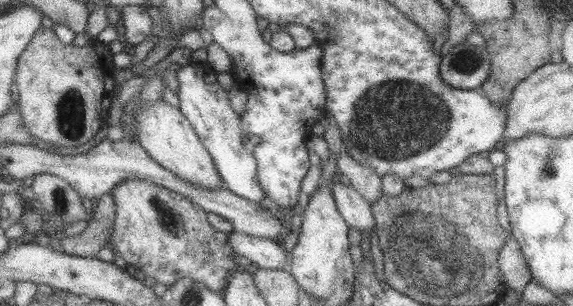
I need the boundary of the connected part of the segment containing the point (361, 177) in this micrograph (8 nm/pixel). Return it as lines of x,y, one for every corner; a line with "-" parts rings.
344,150
337,154
337,175
344,175
349,186
371,205
382,197
381,181
371,170
363,168
359,161
351,159

